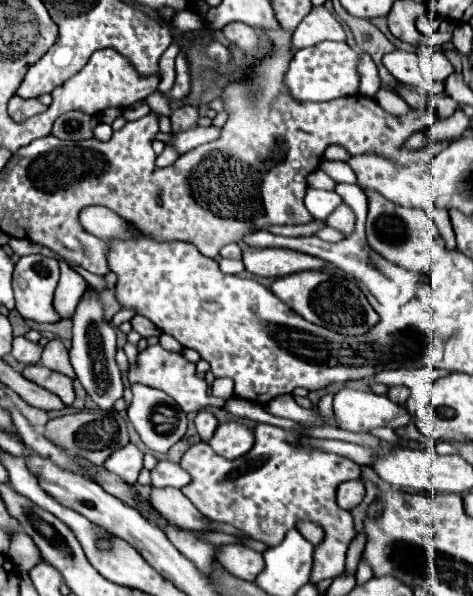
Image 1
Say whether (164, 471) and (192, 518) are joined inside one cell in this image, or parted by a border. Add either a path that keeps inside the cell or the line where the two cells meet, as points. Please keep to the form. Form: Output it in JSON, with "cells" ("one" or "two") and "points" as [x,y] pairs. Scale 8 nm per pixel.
{"cells":"two","points":[[152,485],[155,485],[159,488],[173,487],[176,489],[181,489]]}

